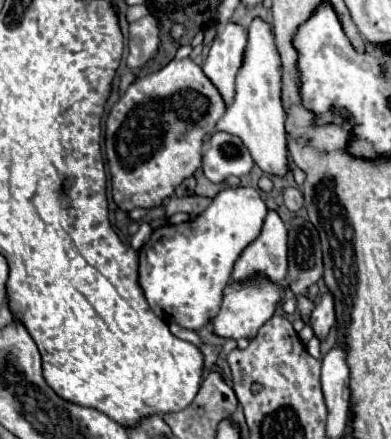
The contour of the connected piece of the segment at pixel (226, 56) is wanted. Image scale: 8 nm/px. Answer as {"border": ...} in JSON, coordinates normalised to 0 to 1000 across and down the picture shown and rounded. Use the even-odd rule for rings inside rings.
{"border":[[[588,48],[563,80],[547,84],[532,130],[517,148],[532,180],[558,198],[578,239],[598,226],[598,166],[619,148],[619,112],[629,107],[629,71],[619,57]]]}

